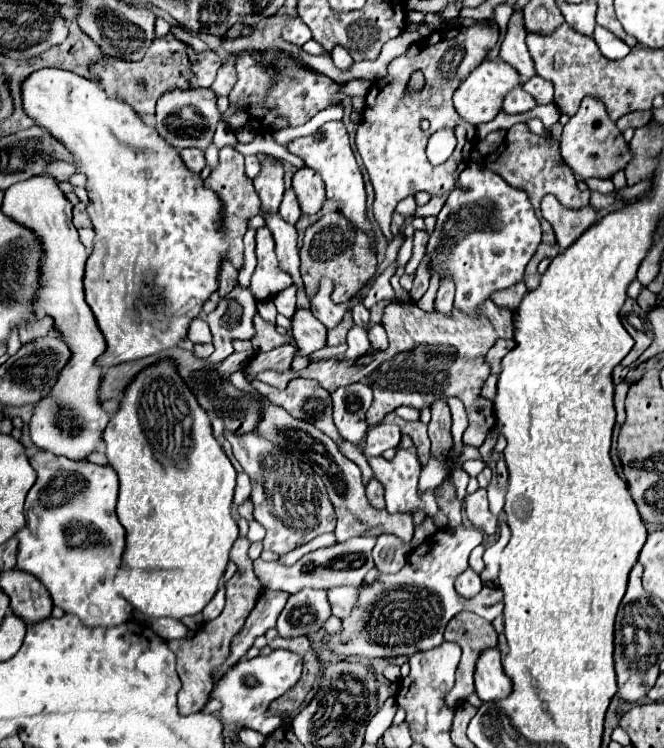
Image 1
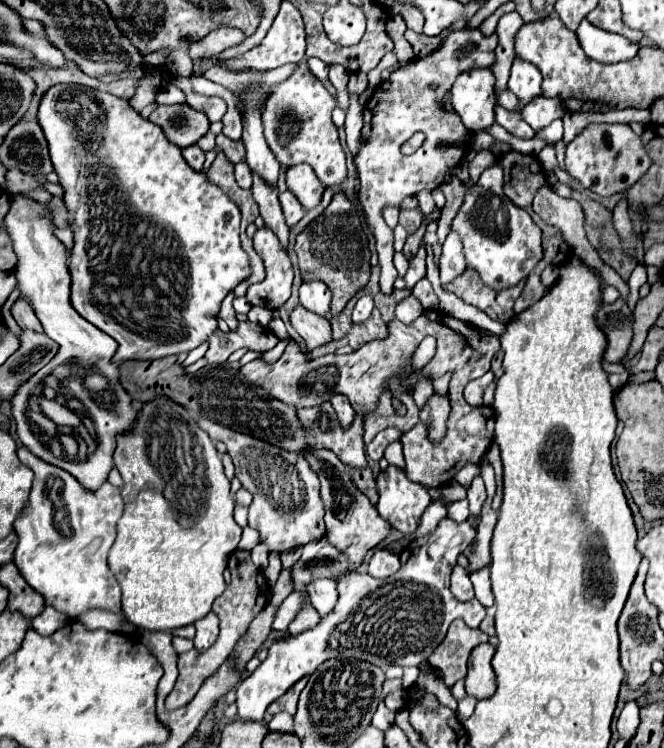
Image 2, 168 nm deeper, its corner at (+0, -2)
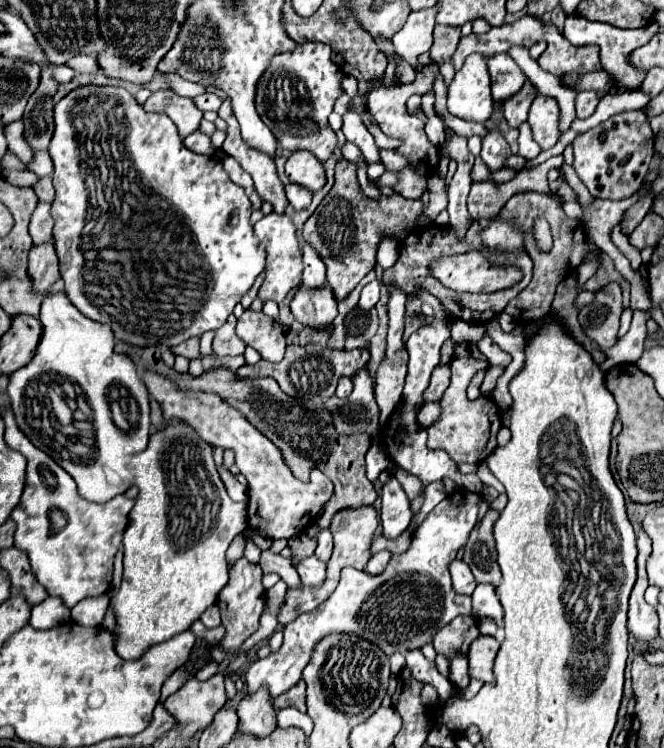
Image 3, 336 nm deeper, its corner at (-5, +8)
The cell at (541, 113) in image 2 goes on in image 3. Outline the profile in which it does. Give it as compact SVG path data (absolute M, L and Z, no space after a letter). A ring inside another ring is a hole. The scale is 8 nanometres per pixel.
M536 96L532 102L528 122L534 132L534 140L542 150L552 148L558 142L558 102L550 96Z

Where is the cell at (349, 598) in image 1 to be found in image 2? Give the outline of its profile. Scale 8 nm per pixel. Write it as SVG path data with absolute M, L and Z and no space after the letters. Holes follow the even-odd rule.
M317 578L315 582L311 582L311 586L305 586L307 594L311 596L311 604L313 608L325 616L333 610L335 602L337 602L337 584L329 578Z

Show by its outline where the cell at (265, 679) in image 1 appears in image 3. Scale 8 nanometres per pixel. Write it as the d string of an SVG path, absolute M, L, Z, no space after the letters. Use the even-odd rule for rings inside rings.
M468 490L448 494L416 528L410 548L400 556L392 556L382 574L372 576L366 570L344 568L338 588L316 610L306 612L284 626L282 648L268 658L256 660L246 670L248 692L266 688L270 698L276 698L290 690L310 662L314 646L330 634L356 634L378 644L388 656L394 652L406 654L428 644L444 624L454 620L454 616L470 614L472 598L458 594L456 600L448 566L478 522L478 502L480 494Z

